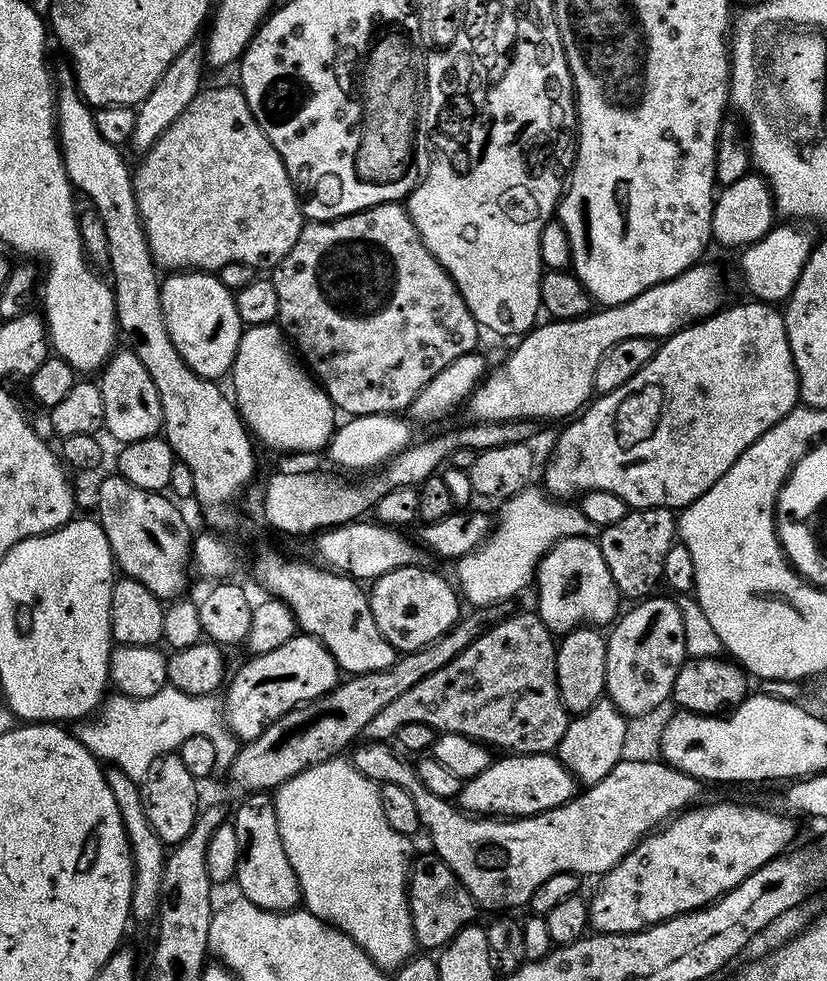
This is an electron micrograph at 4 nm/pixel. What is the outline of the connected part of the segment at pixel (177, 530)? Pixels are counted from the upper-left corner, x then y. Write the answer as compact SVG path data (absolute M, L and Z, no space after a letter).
M119 474L111 475L96 488L95 515L106 534L106 542L110 542L115 567L123 575L142 582L161 602L183 597L188 584L194 532L188 529L183 514L176 509L177 501L164 492L142 490L142 486L126 482Z

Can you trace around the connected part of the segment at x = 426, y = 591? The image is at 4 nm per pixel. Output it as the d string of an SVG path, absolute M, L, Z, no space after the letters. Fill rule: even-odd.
M428 566L399 568L371 581L368 601L374 622L378 622L378 630L382 630L384 637L401 653L413 652L434 642L449 632L462 615L462 600L457 589L453 585L452 589L430 569Z

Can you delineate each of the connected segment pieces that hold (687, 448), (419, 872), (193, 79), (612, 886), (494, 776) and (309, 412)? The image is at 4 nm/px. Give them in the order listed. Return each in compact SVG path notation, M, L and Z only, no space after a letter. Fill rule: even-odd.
M768 302L751 303L736 304L733 308L721 307L720 311L704 317L703 320L697 320L681 332L675 332L657 347L654 358L650 358L650 362L646 362L646 366L642 366L642 370L638 370L638 374L634 374L630 382L622 382L618 390L610 390L597 395L575 419L568 422L573 422L573 424L568 424L561 430L560 437L557 438L556 445L552 448L552 457L549 458L548 465L544 468L545 485L543 484L543 487L556 498L572 498L572 495L575 497L585 492L609 492L627 502L629 509L683 510L702 494L706 494L706 490L710 490L710 486L714 486L714 482L718 482L718 478L722 478L722 474L726 474L726 470L730 470L730 466L738 462L740 455L751 444L758 442L758 438L762 438L766 430L770 430L782 418L786 418L786 414L790 414L800 400L800 379L796 373L794 358L790 350L783 311Z
M417 855L410 865L408 905L417 945L424 950L439 950L454 939L458 930L477 919L478 905L470 890L462 886L454 870L450 870L450 866L446 866L446 862L442 862L440 856L427 855Z
M200 38L191 40L186 50L182 50L182 54L178 54L178 58L174 58L174 62L166 66L166 74L158 78L154 90L150 90L150 94L136 108L136 125L130 144L137 148L137 153L150 151L154 142L158 142L158 138L162 138L162 134L166 134L168 127L180 117L182 110L186 110L186 106L194 102L205 83L204 68L206 69L206 44Z
M720 800L717 804L696 807L689 807L673 816L671 821L659 830L648 833L610 871L599 877L597 884L600 885L588 900L588 923L593 933L637 932L678 914L697 912L700 908L713 904L718 897L734 890L734 886L750 878L754 870L766 866L766 862L781 855L789 847L787 844L796 832L792 825L793 817L780 810L771 812L770 809L759 808L756 804L740 805L732 800Z
M543 752L504 754L501 760L493 759L474 778L463 781L458 795L459 807L469 814L515 818L533 816L551 808L562 806L578 792L578 781L568 767L555 755Z
M279 323L253 324L241 331L231 380L234 403L249 433L259 443L261 440L266 447L277 448L280 452L327 449L338 427L338 409L298 359Z

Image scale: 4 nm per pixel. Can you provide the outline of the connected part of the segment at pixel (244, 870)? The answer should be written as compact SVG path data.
M250 792L236 808L236 817L230 820L234 834L238 834L238 866L234 884L240 887L239 895L254 902L267 912L290 912L301 903L298 874L286 858L282 834L278 830L276 801L268 792Z

